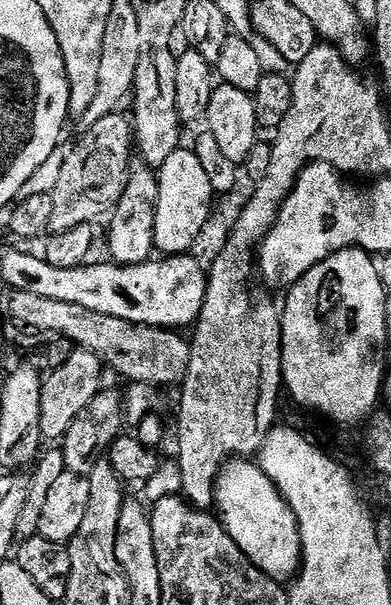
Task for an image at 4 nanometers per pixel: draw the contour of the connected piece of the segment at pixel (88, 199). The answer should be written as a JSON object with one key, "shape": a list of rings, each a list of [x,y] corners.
{"shape":[[[121,113],[113,114],[99,120],[93,127],[84,130],[80,134],[81,139],[66,155],[59,171],[56,170],[54,174],[55,187],[50,193],[52,199],[51,220],[48,224],[50,234],[65,233],[65,231],[79,227],[79,225],[96,222],[95,219],[103,214],[106,216],[122,197],[129,178],[127,159],[129,151],[131,153],[133,149],[132,124],[126,116],[124,118],[122,115]]]}

